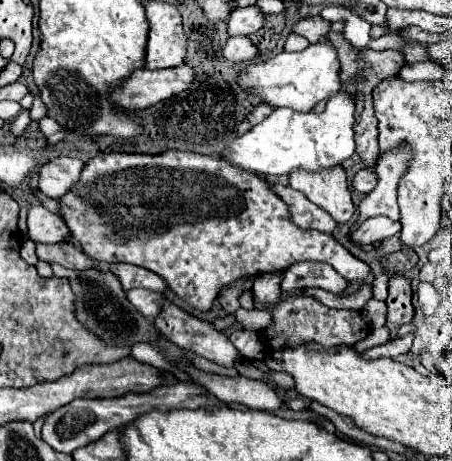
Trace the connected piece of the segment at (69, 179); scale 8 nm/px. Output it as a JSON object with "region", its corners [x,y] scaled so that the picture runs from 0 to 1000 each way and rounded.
{"region":[[[144,341],[144,345],[126,345],[126,354],[108,354],[108,362],[100,362],[100,371],[86,371],[91,419],[100,419],[104,427],[117,427],[117,432],[139,427],[170,401],[170,393],[179,388],[184,362],[188,362],[188,354],[179,345],[162,345],[162,341]]]}

